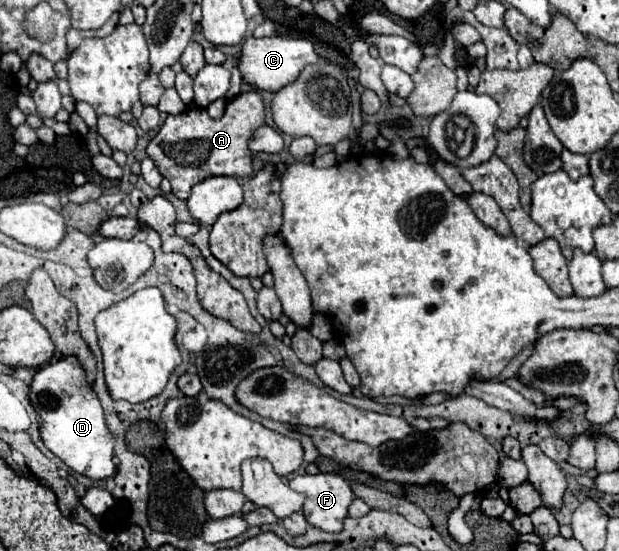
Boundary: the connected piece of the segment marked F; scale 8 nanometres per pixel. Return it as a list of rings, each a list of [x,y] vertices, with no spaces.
[[[302,475],[294,477],[290,487],[306,497],[304,515],[310,525],[330,533],[342,531],[354,493],[340,475]]]

